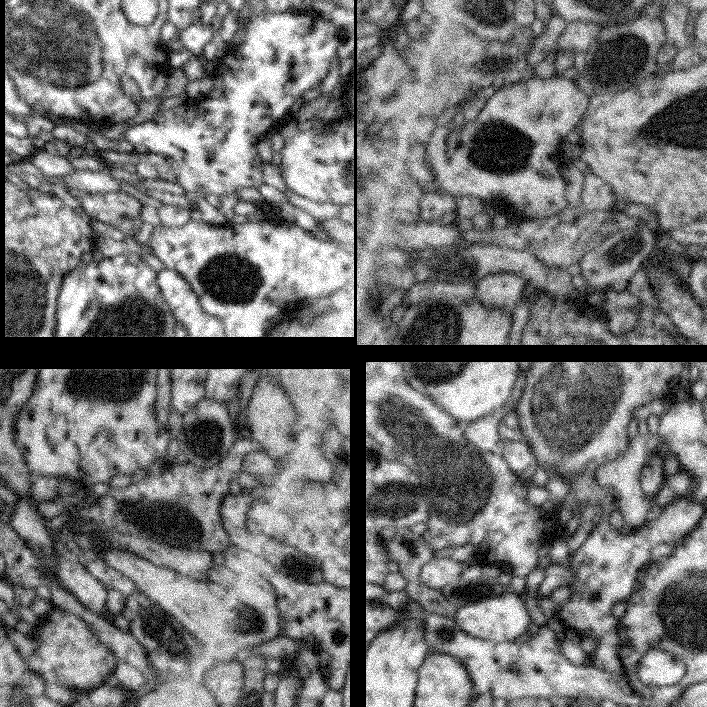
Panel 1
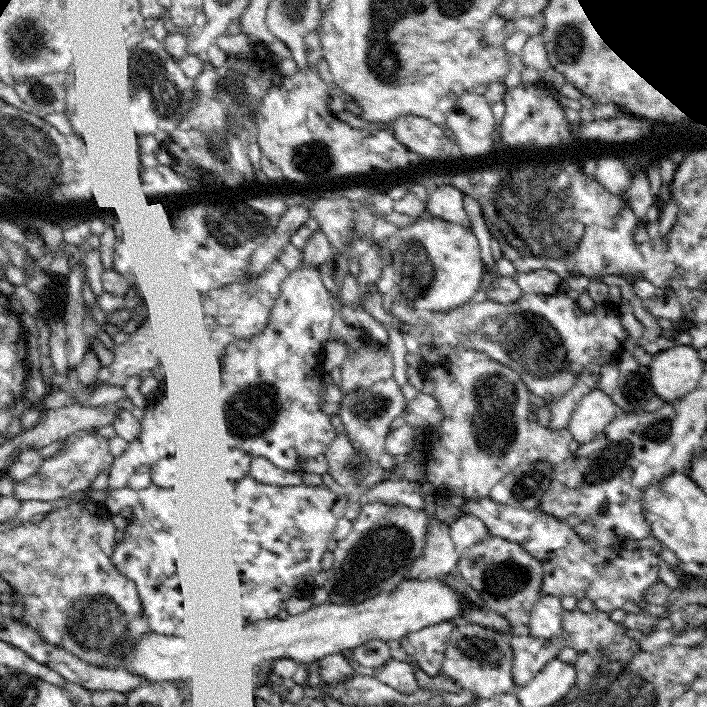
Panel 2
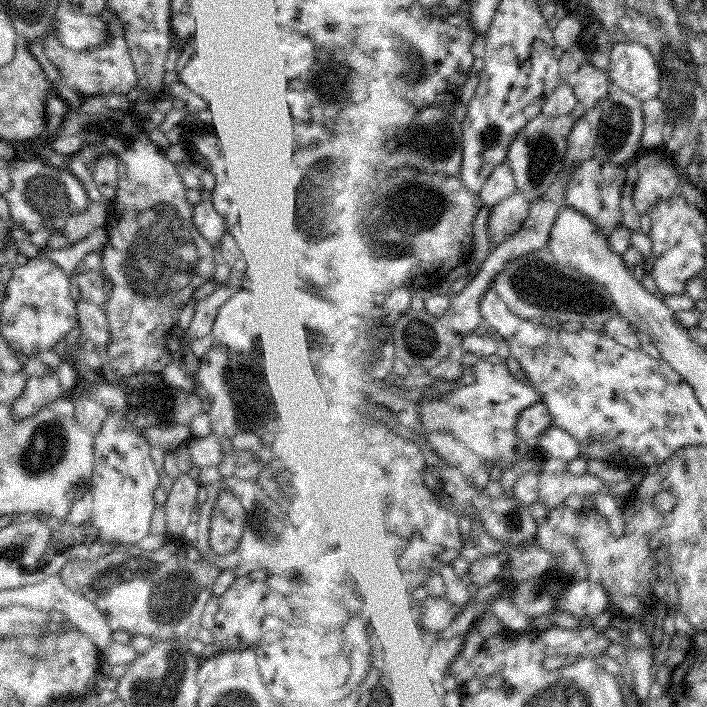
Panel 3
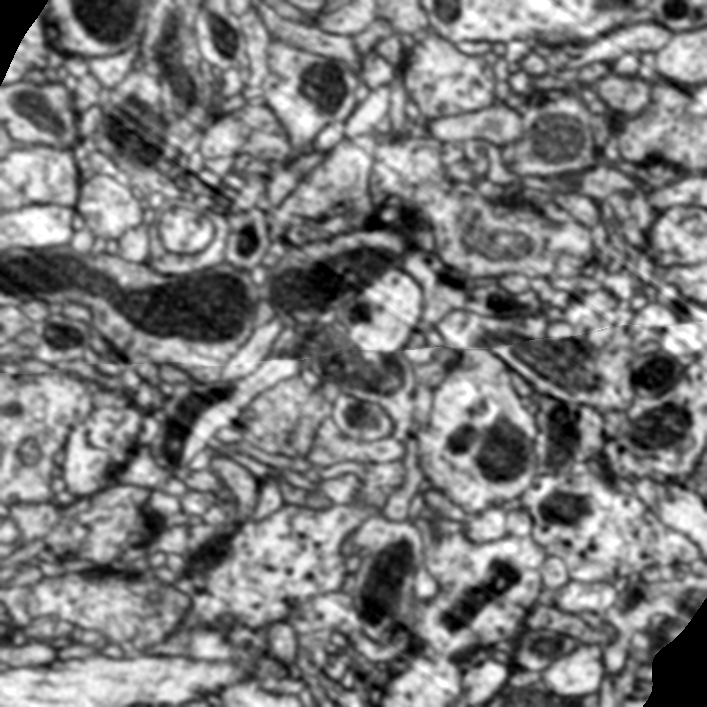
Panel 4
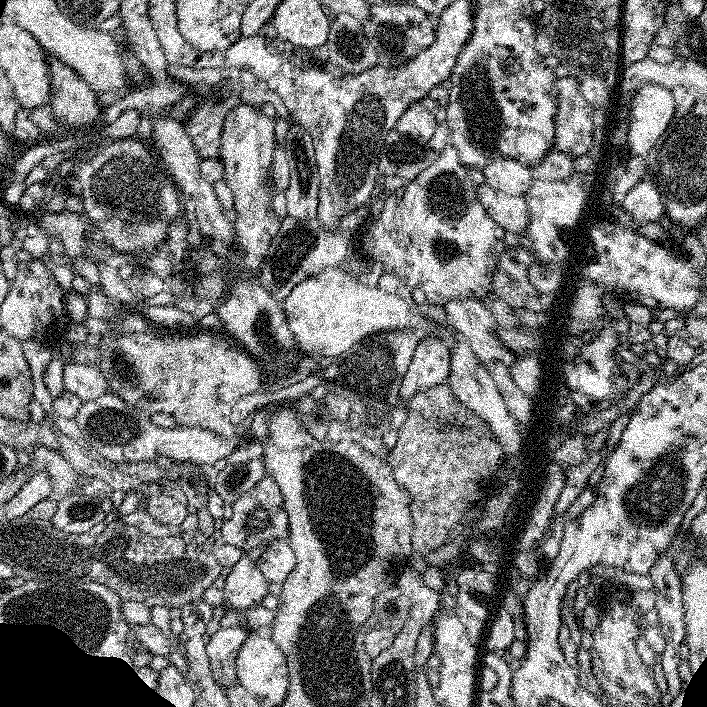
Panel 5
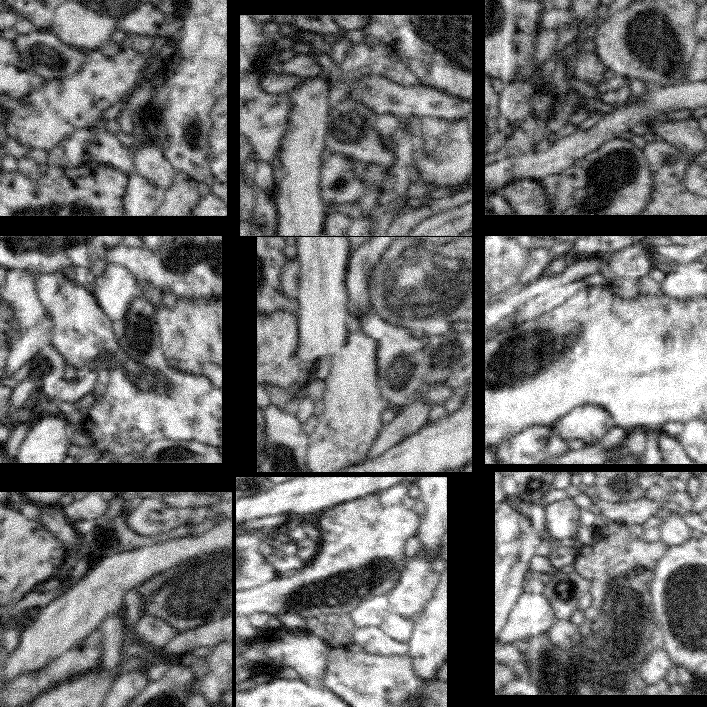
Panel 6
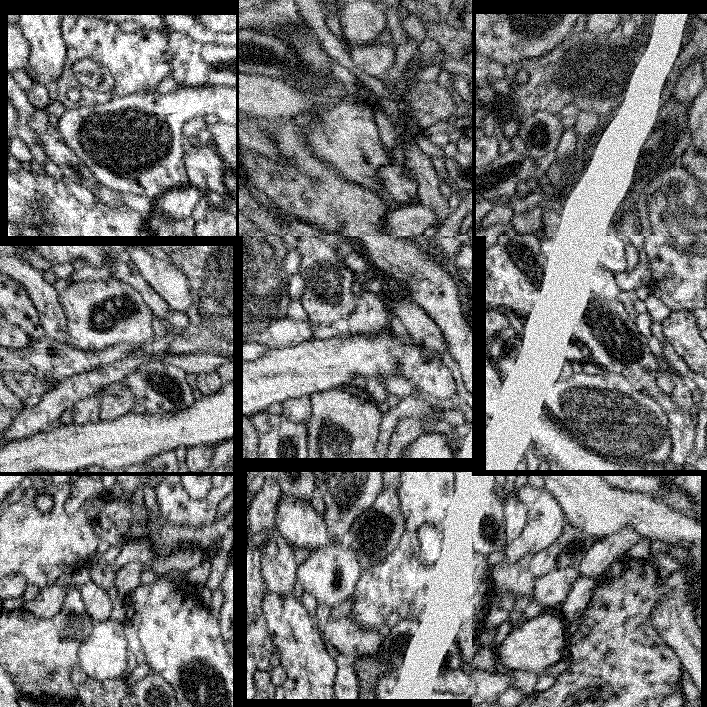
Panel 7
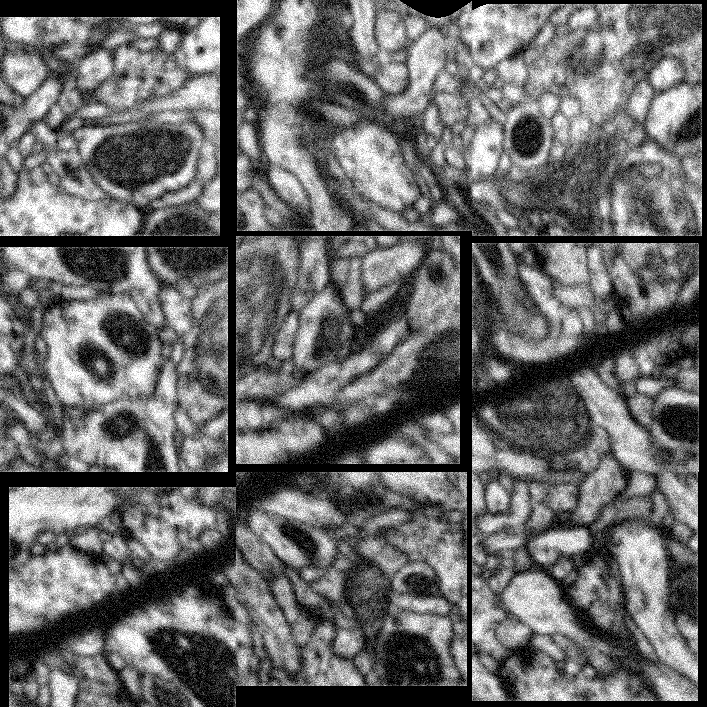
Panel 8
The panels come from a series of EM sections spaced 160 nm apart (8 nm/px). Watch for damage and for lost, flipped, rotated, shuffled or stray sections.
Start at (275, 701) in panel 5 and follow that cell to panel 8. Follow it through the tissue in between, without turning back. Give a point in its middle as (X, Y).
(390, 33)

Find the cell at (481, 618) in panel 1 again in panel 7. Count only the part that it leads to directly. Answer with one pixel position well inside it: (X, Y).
(538, 644)

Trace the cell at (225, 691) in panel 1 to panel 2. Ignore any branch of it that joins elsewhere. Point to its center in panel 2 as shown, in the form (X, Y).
(546, 621)

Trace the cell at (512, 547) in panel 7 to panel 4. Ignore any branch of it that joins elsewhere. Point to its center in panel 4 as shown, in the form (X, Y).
(472, 239)

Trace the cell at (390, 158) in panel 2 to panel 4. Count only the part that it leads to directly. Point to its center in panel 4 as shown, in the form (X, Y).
(256, 131)

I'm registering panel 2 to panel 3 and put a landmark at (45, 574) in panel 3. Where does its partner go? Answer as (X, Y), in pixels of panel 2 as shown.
(271, 8)

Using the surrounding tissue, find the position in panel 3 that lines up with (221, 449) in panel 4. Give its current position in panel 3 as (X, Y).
(493, 463)

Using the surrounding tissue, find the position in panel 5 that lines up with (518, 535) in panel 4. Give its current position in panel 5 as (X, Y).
(523, 185)

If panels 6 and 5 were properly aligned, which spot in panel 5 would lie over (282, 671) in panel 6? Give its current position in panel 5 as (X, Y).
(11, 284)

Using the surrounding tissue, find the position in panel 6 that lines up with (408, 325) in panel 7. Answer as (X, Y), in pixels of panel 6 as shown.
(369, 440)

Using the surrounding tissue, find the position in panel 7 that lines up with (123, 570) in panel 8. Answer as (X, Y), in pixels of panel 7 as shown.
(114, 505)

